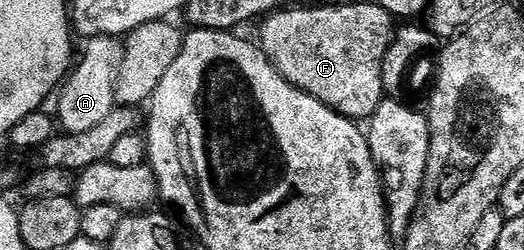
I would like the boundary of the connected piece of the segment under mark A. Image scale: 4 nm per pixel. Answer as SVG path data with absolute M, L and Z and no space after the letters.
M111 36L90 37L86 44L83 58L78 59L58 95L60 98L55 116L64 133L83 133L99 126L117 104L114 90L117 87L119 66L122 65L124 45Z

